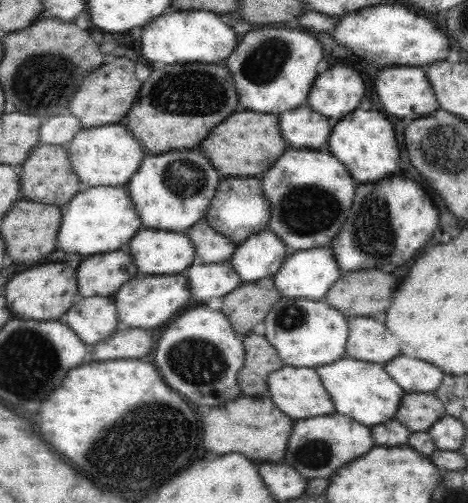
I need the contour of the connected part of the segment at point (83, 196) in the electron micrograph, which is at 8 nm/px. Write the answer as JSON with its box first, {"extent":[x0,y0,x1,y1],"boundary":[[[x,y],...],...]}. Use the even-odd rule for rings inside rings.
{"extent":[57,185,141,254],"boundary":[[[123,185],[89,186],[77,191],[66,205],[60,207],[61,216],[57,230],[57,246],[63,252],[73,254],[97,254],[119,249],[121,244],[129,243],[131,236],[141,229],[140,220],[135,214],[133,203],[128,199]]]}

